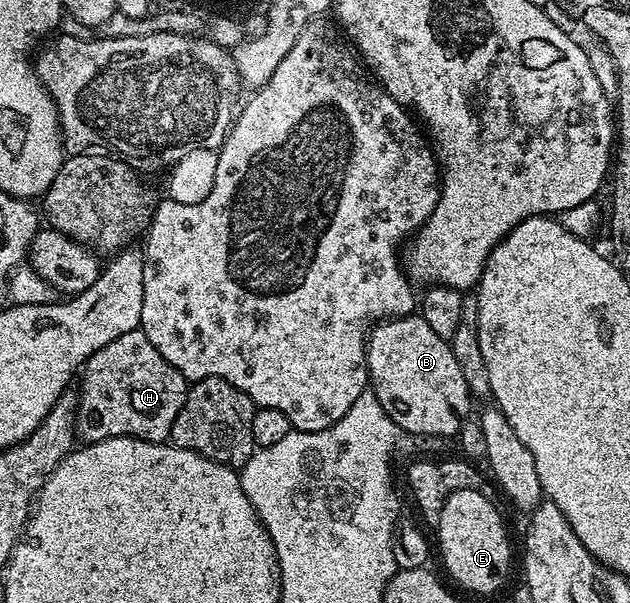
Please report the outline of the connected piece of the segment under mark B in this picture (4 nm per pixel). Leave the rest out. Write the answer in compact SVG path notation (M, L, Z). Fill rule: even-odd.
M421 315L387 319L370 330L367 376L381 407L385 407L404 434L454 438L468 420L473 398L451 350L451 342L436 335Z

